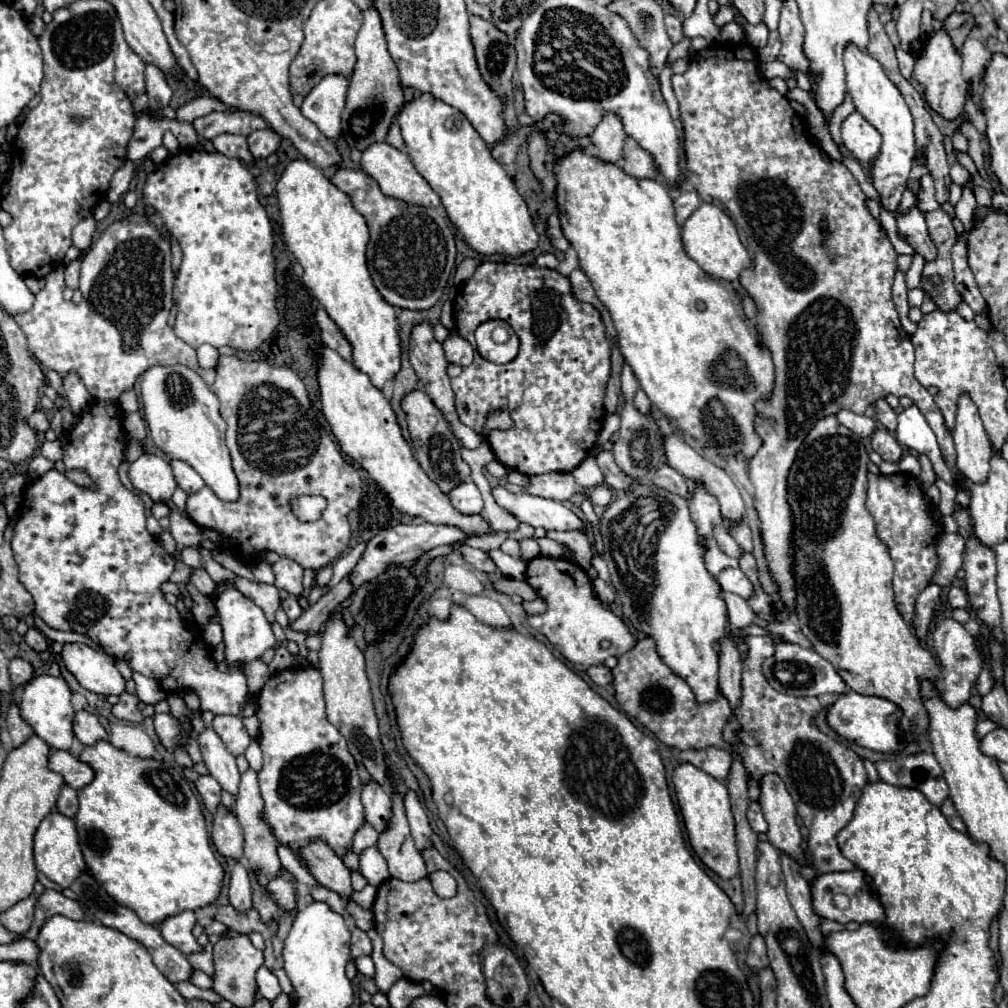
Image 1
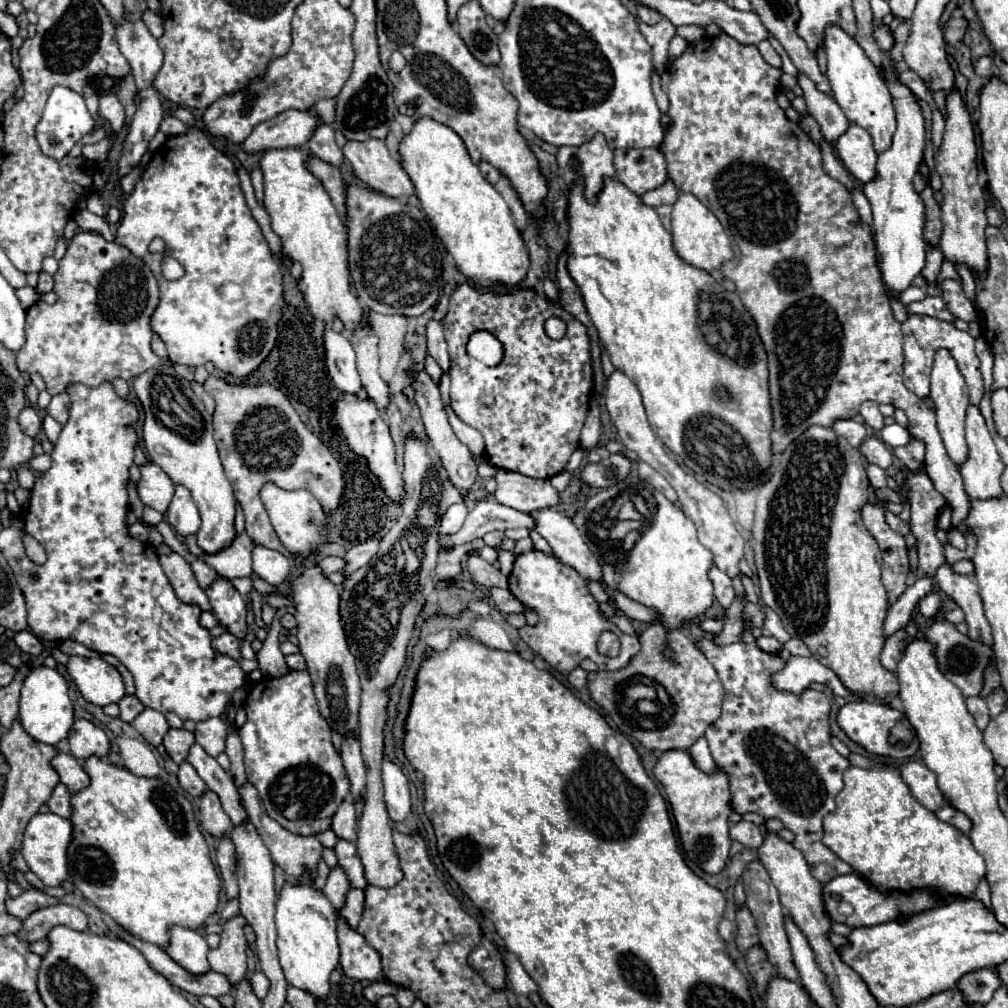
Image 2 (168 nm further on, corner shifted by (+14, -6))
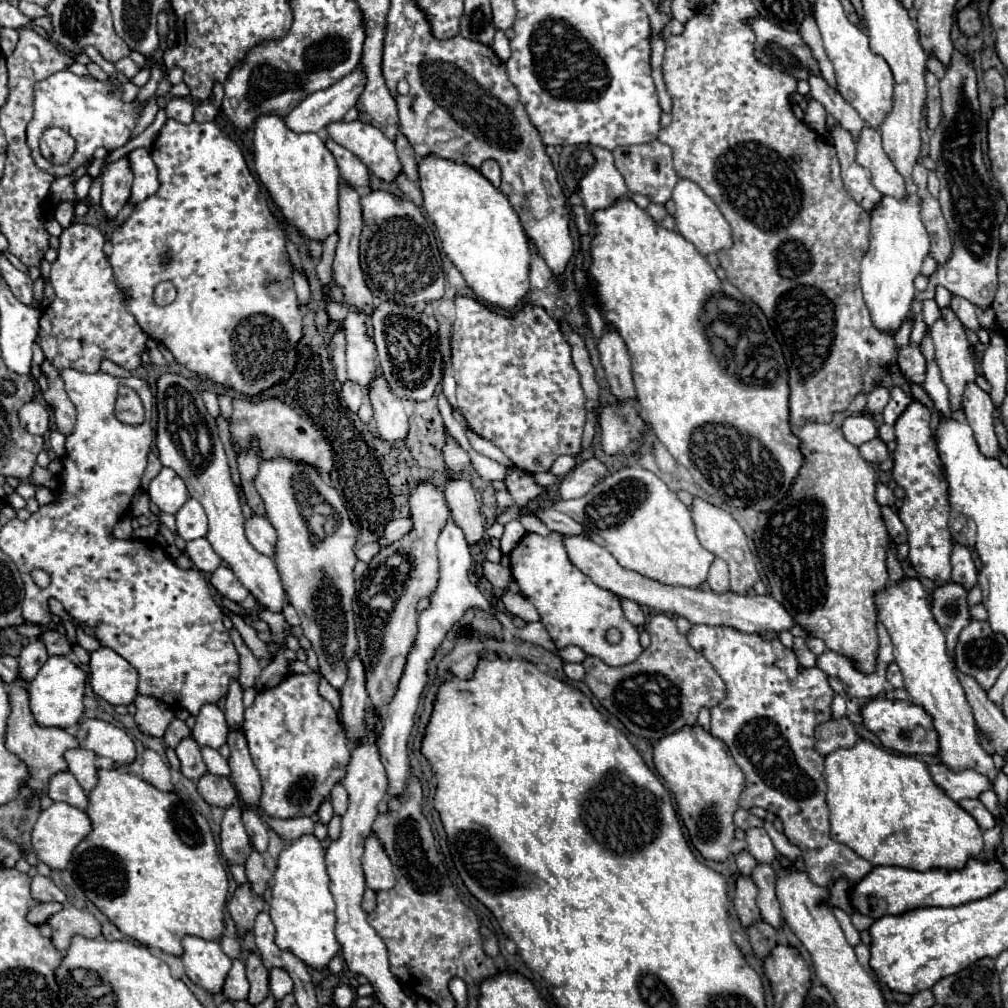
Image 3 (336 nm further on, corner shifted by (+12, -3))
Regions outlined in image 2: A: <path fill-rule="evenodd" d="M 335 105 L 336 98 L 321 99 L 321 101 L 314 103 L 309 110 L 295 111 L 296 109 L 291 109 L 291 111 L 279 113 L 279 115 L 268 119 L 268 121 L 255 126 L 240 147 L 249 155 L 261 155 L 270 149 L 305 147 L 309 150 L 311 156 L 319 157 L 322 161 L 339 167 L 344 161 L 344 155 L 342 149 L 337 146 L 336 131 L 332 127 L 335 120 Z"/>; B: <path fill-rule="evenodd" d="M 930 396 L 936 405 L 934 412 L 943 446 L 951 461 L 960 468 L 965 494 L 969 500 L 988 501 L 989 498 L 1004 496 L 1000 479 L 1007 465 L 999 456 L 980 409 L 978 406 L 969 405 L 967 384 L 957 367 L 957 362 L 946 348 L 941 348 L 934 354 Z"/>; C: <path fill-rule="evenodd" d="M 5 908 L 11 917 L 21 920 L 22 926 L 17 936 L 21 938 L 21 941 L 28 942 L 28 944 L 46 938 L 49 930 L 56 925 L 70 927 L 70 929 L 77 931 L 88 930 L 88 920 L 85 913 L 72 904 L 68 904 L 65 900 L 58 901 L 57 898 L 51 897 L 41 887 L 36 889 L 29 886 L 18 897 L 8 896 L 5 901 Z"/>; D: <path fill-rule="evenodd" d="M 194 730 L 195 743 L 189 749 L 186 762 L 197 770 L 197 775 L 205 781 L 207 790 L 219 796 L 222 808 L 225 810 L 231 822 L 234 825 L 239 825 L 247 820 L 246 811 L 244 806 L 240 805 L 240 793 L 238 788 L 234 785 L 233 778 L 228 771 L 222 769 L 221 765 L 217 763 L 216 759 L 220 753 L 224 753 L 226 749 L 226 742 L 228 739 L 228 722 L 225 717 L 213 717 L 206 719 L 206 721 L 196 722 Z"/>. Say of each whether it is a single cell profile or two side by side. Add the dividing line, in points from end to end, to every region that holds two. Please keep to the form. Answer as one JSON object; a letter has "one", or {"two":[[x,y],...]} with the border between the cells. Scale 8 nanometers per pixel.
{"A":{"two":[[331,124],[319,124],[306,141],[305,146]]},"B":{"two":[[970,406],[965,411],[964,421],[965,443],[968,446],[968,455],[960,467]]},"C":{"two":[[58,902],[37,908],[21,921]]},"D":{"two":[[195,742],[205,751],[214,758]]}}

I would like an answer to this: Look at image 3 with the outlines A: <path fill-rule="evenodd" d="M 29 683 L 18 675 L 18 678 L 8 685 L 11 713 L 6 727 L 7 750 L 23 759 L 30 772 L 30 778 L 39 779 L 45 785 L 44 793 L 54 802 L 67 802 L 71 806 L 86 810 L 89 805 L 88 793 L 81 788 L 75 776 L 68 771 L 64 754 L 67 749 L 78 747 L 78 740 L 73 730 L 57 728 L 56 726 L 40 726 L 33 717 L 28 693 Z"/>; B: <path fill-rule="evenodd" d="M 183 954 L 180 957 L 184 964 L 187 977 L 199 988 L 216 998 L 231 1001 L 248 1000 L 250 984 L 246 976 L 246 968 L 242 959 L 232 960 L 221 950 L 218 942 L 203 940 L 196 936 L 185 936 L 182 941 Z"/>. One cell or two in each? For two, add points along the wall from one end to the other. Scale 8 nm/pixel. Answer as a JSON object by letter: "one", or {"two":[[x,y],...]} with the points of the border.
{"A":{"two":[[67,771],[57,771],[47,781],[45,786]]},"B":{"two":[[234,961],[224,979],[221,996]]}}

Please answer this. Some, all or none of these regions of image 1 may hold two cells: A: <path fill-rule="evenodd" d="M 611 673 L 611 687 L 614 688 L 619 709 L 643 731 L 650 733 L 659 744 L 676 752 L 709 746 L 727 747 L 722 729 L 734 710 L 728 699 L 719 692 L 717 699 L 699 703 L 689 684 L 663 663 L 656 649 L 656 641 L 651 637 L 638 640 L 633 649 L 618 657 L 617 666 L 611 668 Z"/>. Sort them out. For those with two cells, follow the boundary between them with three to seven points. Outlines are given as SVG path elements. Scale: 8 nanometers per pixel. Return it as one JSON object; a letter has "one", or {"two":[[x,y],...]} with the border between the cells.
{"A":"one"}

